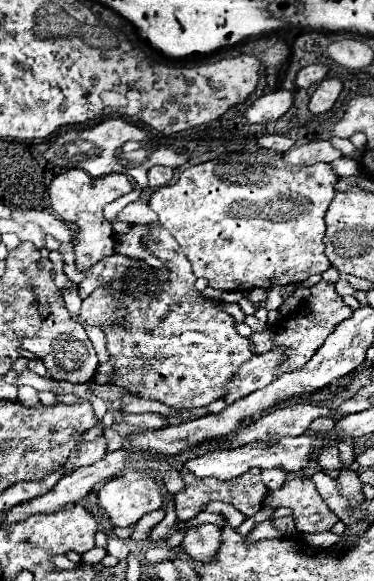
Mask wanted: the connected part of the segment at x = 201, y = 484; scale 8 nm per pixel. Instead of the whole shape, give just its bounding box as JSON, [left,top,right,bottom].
[175,467,269,519]

